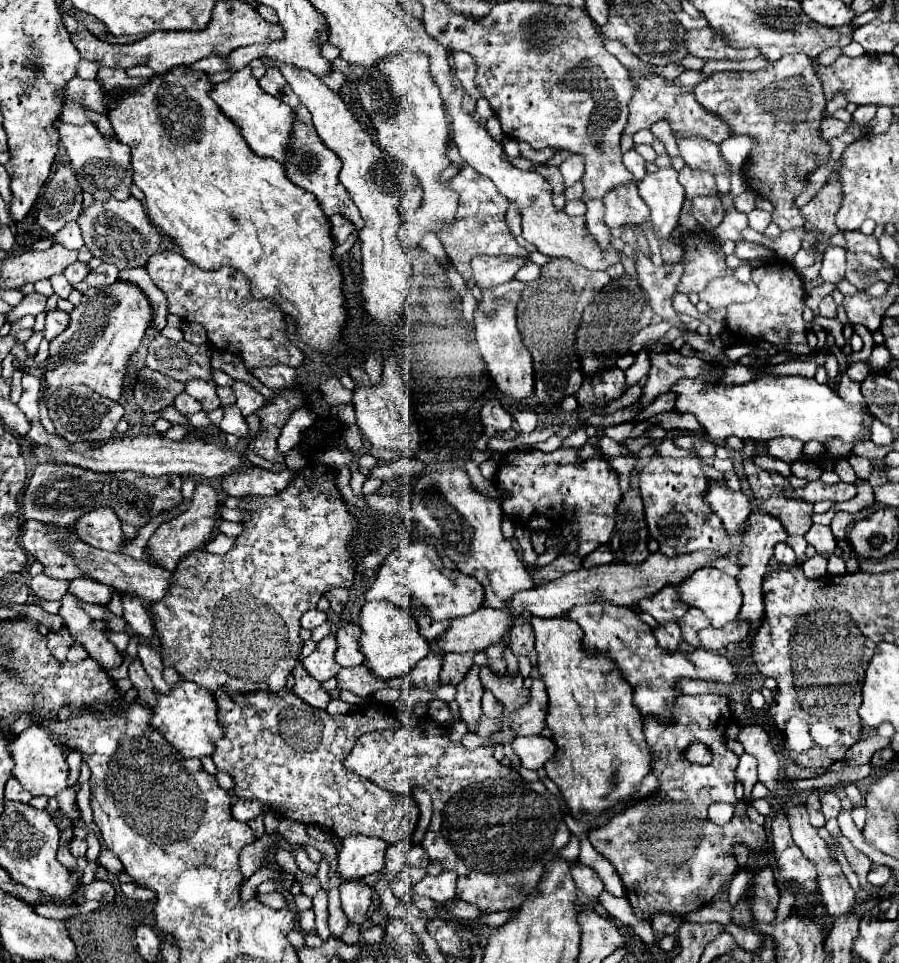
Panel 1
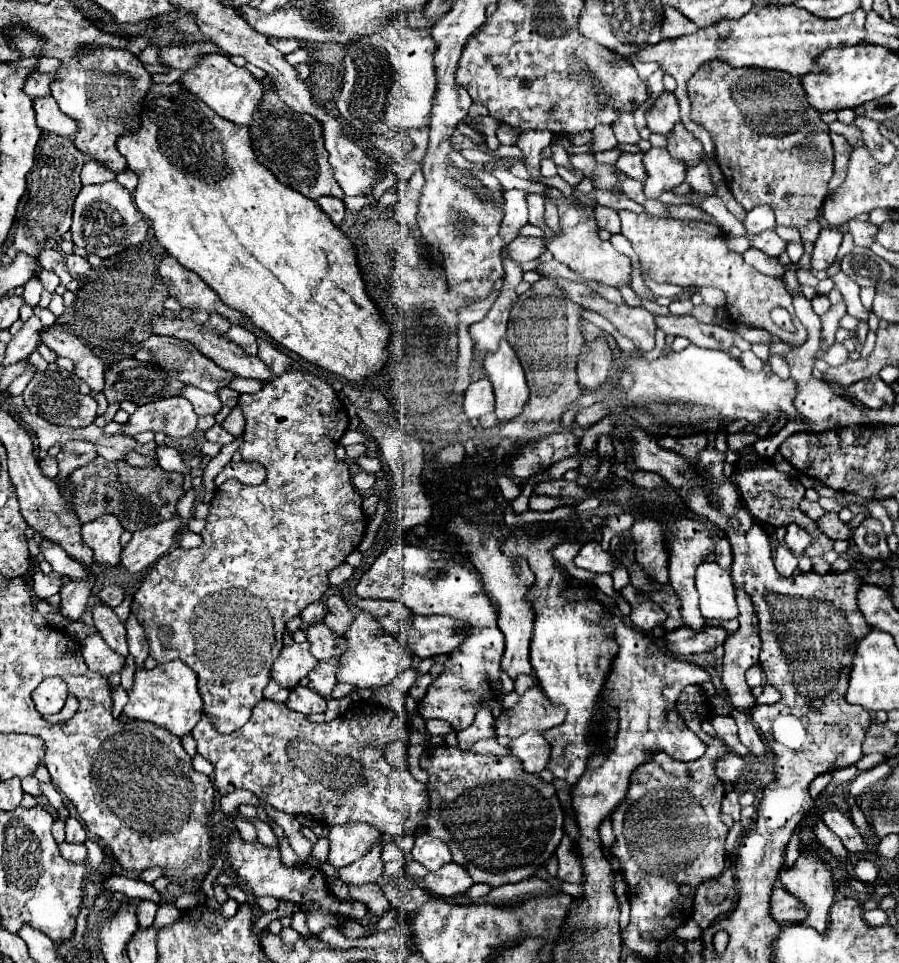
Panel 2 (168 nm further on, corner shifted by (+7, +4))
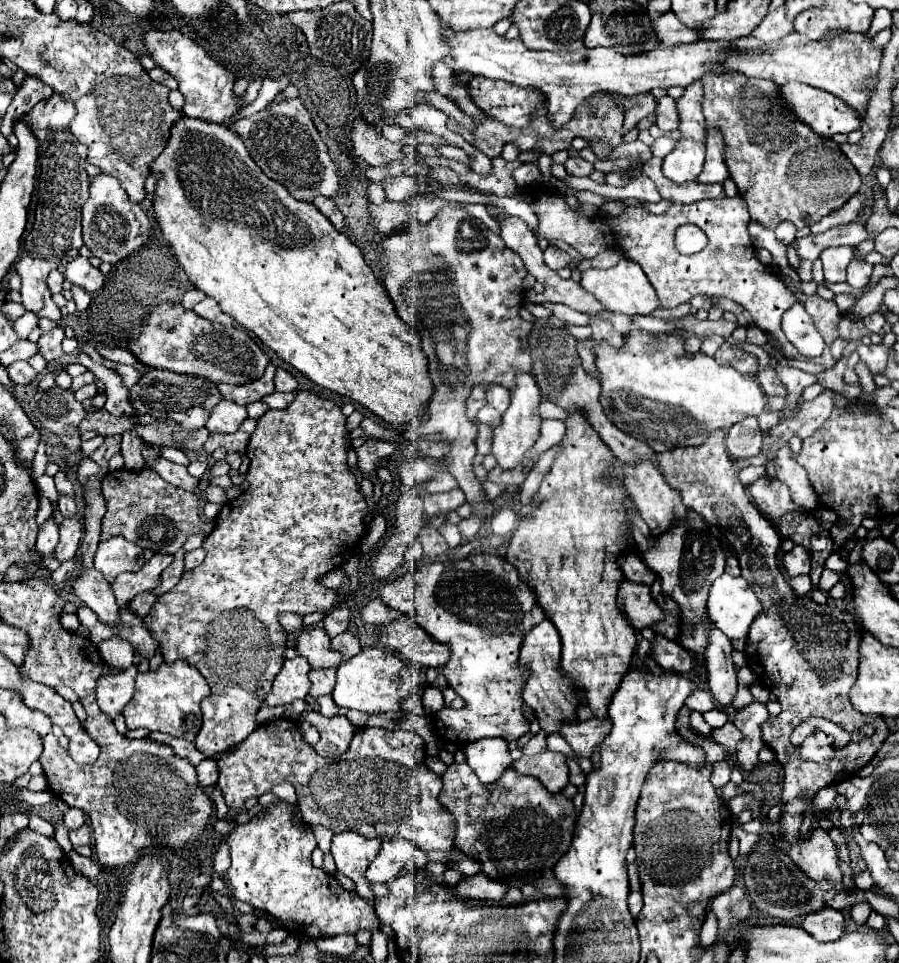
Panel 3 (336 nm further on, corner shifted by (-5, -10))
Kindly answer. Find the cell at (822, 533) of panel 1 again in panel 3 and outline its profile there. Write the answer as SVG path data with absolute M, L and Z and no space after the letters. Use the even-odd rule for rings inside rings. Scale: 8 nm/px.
M795 545L789 553L783 555L781 559L785 571L789 573L789 577L797 577L797 575L807 575L811 569L811 557L809 551L805 547Z

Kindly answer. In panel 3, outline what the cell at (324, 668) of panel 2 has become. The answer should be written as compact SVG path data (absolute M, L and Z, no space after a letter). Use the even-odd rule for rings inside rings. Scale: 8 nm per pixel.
M329 667L329 669L319 669L319 671L311 671L309 675L309 681L311 681L311 691L309 695L311 697L321 697L321 695L329 695L331 689L335 687L335 673L337 673L337 667Z

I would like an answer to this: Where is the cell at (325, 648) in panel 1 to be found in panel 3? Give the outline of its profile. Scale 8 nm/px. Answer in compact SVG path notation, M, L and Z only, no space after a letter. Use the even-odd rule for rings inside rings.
M303 657L285 661L281 671L273 679L273 685L265 697L265 703L275 707L275 705L289 705L295 699L305 699L311 687L311 683L307 681L309 671L311 667Z

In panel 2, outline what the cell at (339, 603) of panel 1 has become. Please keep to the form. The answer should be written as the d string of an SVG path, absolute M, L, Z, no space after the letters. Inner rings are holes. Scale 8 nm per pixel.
M329 595L327 601L327 615L325 615L325 625L335 631L337 635L343 635L347 631L347 627L351 625L353 621L353 615L351 611L347 609L343 597L337 597L337 595Z

